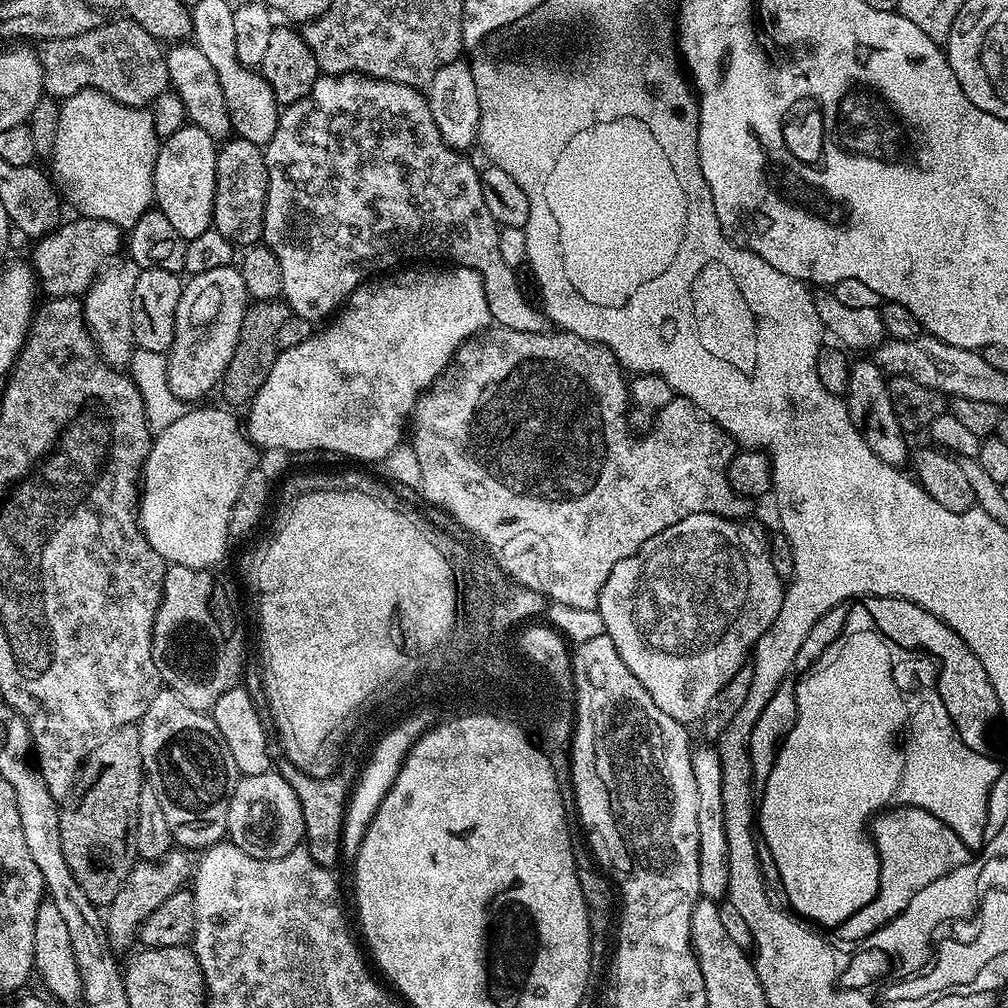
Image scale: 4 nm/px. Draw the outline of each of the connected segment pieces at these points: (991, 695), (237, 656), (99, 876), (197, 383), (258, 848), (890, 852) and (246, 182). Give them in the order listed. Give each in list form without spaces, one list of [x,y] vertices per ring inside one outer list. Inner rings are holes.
[[[866,596],[863,597],[862,602],[866,610],[870,610],[872,616],[880,618],[882,626],[884,626],[884,620],[896,620],[896,624],[912,626],[908,630],[912,632],[918,630],[918,636],[912,636],[912,638],[926,642],[932,652],[938,652],[942,656],[942,662],[944,662],[942,672],[948,670],[948,674],[942,674],[942,702],[955,722],[963,744],[976,753],[997,757],[1000,744],[996,724],[999,725],[1000,722],[1000,703],[994,686],[990,683],[989,675],[983,669],[982,662],[975,657],[966,642],[963,642],[962,638],[959,638],[958,634],[955,634],[954,630],[946,626],[936,615],[927,612],[922,604],[889,596]]]
[[[168,564],[164,570],[162,602],[158,606],[158,614],[154,620],[152,653],[154,654],[154,662],[158,666],[158,674],[160,675],[163,687],[174,690],[174,694],[178,694],[178,698],[182,698],[182,702],[186,702],[186,706],[194,706],[194,710],[208,712],[214,706],[214,702],[218,702],[218,698],[222,698],[222,694],[226,694],[226,690],[237,687],[244,675],[246,661],[244,661],[244,632],[240,629],[239,618],[236,617],[236,592],[232,589],[231,582],[226,577],[219,576],[216,570],[212,568],[191,568],[190,566]]]
[[[139,723],[118,726],[108,737],[84,760],[76,783],[72,785],[72,795],[63,801],[60,808],[58,834],[62,838],[62,854],[66,858],[66,866],[70,866],[70,874],[82,886],[86,898],[97,906],[107,906],[122,890],[122,882],[130,874],[132,867],[138,863],[138,853],[134,846],[134,830],[138,826],[138,798],[142,794],[146,777],[142,762],[142,734]]]
[[[236,266],[206,270],[192,276],[189,281],[184,284],[178,298],[174,342],[166,353],[166,359],[170,390],[174,390],[178,400],[198,402],[224,379],[226,366],[230,366],[230,358],[234,358],[234,346],[238,346],[238,334],[242,330],[242,318],[250,297]]]
[[[275,770],[266,774],[241,776],[239,782],[236,783],[234,794],[230,798],[227,835],[230,843],[238,846],[240,852],[250,854],[250,858],[273,860],[274,858],[286,858],[286,854],[297,851],[301,847],[303,838],[302,806],[298,802],[298,794],[294,794],[290,782],[286,782],[286,778],[282,778],[280,773]]]
[[[908,808],[908,814],[910,814],[908,822],[896,822],[896,842],[879,844],[881,859],[879,900],[876,900],[870,909],[863,909],[860,913],[853,914],[846,922],[842,922],[834,932],[837,941],[855,942],[874,934],[883,924],[902,914],[902,910],[910,906],[910,898],[914,898],[914,894],[918,894],[922,886],[930,886],[930,882],[942,878],[956,866],[968,862],[969,845],[964,844],[962,838],[958,838],[958,834],[942,830],[934,814],[926,813],[926,826],[930,826],[926,834],[920,828],[916,828],[920,826],[920,818],[916,818],[916,808]]]
[[[234,136],[217,151],[215,170],[215,214],[213,227],[234,246],[245,248],[261,241],[264,233],[268,171],[263,149],[256,143]]]

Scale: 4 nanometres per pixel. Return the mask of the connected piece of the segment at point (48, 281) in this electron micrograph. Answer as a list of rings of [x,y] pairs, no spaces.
[[[89,216],[75,219],[69,224],[61,223],[53,232],[46,233],[33,243],[36,245],[32,248],[30,263],[36,274],[39,291],[45,297],[79,297],[87,292],[105,265],[121,255],[122,230],[118,225],[114,222],[106,222],[102,218]]]

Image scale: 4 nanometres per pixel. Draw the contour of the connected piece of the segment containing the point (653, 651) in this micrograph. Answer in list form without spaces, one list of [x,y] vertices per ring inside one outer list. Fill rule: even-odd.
[[[709,512],[690,514],[682,518],[682,522],[654,534],[654,538],[647,540],[634,554],[622,558],[622,562],[618,562],[614,570],[610,570],[610,578],[606,578],[600,591],[599,611],[604,630],[614,642],[618,654],[622,654],[622,662],[626,662],[626,666],[630,666],[630,674],[634,674],[634,678],[638,678],[638,682],[646,686],[646,694],[654,698],[658,710],[670,714],[670,718],[685,726],[691,725],[691,720],[699,721],[706,706],[710,706],[710,698],[714,698],[714,694],[718,694],[718,690],[722,690],[722,686],[726,686],[726,682],[730,682],[730,678],[734,678],[734,674],[738,674],[738,670],[749,663],[758,638],[762,638],[762,634],[770,630],[774,618],[778,618],[778,610],[782,610],[786,584],[778,578],[778,574],[774,574],[769,533],[764,533],[756,524],[748,523],[752,522],[747,519],[728,520],[725,516],[715,516]]]

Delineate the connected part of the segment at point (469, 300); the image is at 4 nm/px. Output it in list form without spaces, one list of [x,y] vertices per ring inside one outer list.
[[[405,267],[403,270],[396,270],[391,274],[384,274],[379,278],[372,278],[359,284],[352,291],[343,307],[339,309],[338,315],[335,317],[336,324],[322,329],[321,332],[320,329],[313,331],[310,339],[302,342],[302,346],[283,349],[277,355],[270,374],[266,374],[266,382],[262,382],[262,390],[258,390],[258,394],[246,408],[248,411],[248,424],[246,420],[248,439],[256,445],[257,449],[277,448],[282,454],[289,454],[288,452],[337,452],[338,455],[349,456],[352,460],[383,462],[390,454],[390,450],[397,448],[405,439],[406,421],[411,417],[420,395],[444,373],[444,368],[451,362],[453,354],[459,350],[460,345],[471,336],[476,335],[479,330],[489,327],[492,320],[490,306],[486,302],[486,290],[482,286],[480,275],[469,268],[440,267],[444,268]]]

